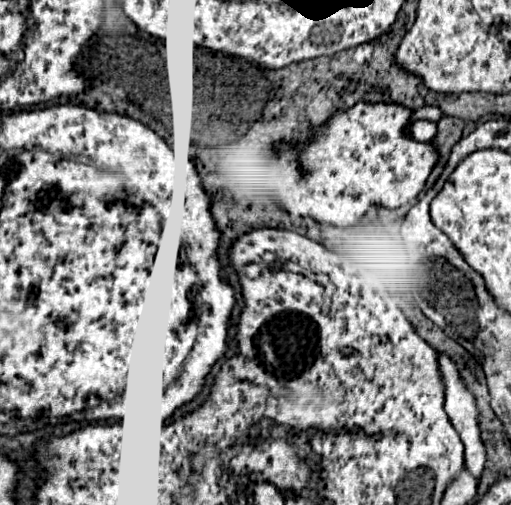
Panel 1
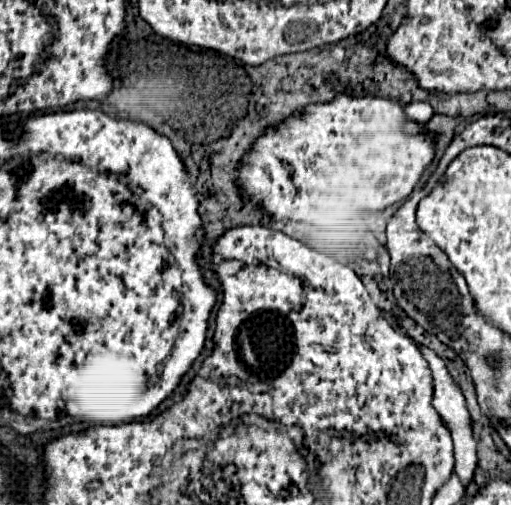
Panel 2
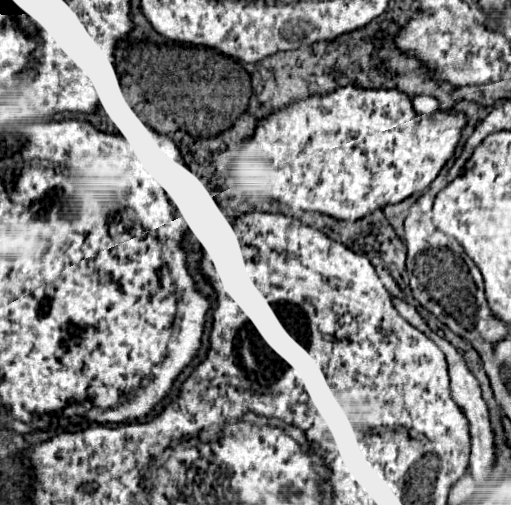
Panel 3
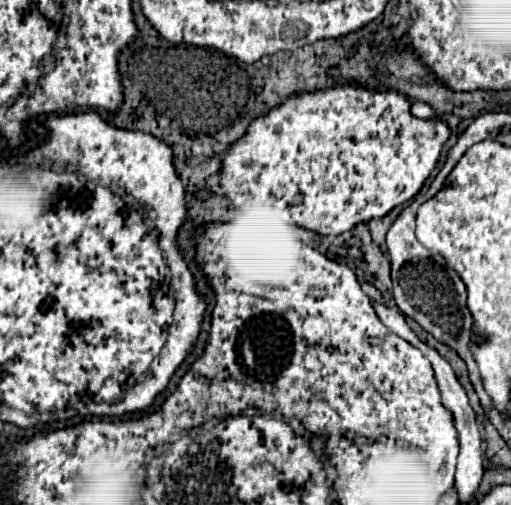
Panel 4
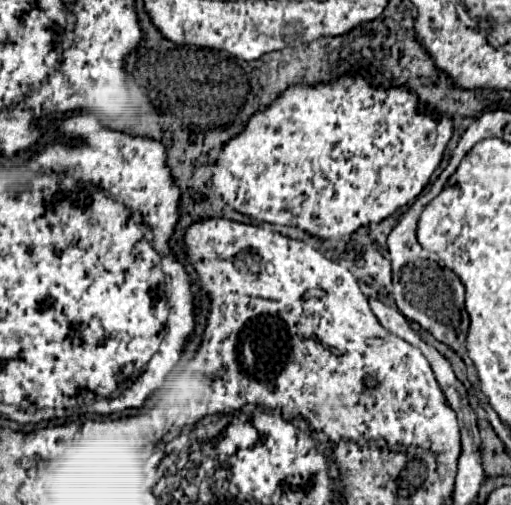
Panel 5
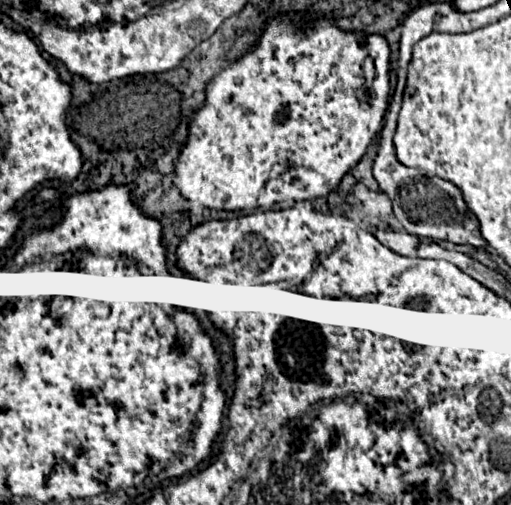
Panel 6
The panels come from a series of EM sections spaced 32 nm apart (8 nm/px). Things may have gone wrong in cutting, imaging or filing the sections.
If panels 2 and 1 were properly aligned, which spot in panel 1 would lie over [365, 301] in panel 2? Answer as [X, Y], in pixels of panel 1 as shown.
[387, 303]

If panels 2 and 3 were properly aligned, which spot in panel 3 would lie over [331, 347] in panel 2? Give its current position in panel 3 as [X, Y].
[346, 339]

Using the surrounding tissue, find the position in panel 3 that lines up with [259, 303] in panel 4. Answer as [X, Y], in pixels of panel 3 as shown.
[276, 293]

